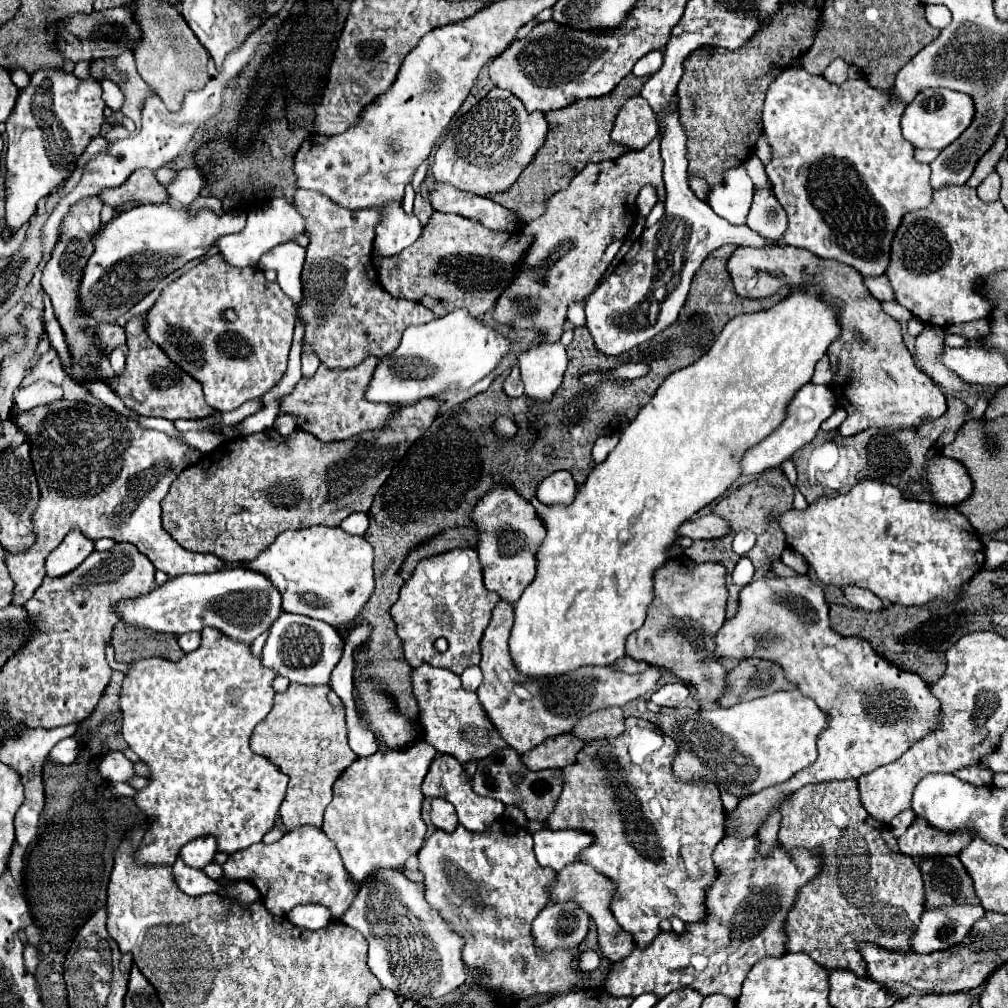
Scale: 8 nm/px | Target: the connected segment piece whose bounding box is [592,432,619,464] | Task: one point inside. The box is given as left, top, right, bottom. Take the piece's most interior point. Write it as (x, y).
(604, 444)

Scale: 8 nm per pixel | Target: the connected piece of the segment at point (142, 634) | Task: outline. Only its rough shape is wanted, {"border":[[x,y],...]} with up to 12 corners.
{"border":[[116,624],[118,662],[184,658],[174,634]]}

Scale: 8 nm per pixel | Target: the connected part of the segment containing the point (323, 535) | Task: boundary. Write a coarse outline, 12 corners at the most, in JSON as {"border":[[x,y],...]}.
{"border":[[342,528],[282,532],[240,566],[282,610],[336,626],[364,608],[372,546]]}

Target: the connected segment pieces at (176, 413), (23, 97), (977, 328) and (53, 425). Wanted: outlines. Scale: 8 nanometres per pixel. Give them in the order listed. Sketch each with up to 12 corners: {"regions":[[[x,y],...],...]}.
{"regions":[[[126,324],[126,366],[104,378],[142,416],[200,420],[202,386]],[[38,70],[6,120],[6,226],[56,192],[102,88]],[[988,320],[952,324],[948,332],[964,338],[988,334]],[[108,406],[16,418],[32,442],[34,544],[6,554],[12,604],[72,530],[132,542],[168,576],[182,548],[160,502],[190,446]]]}

